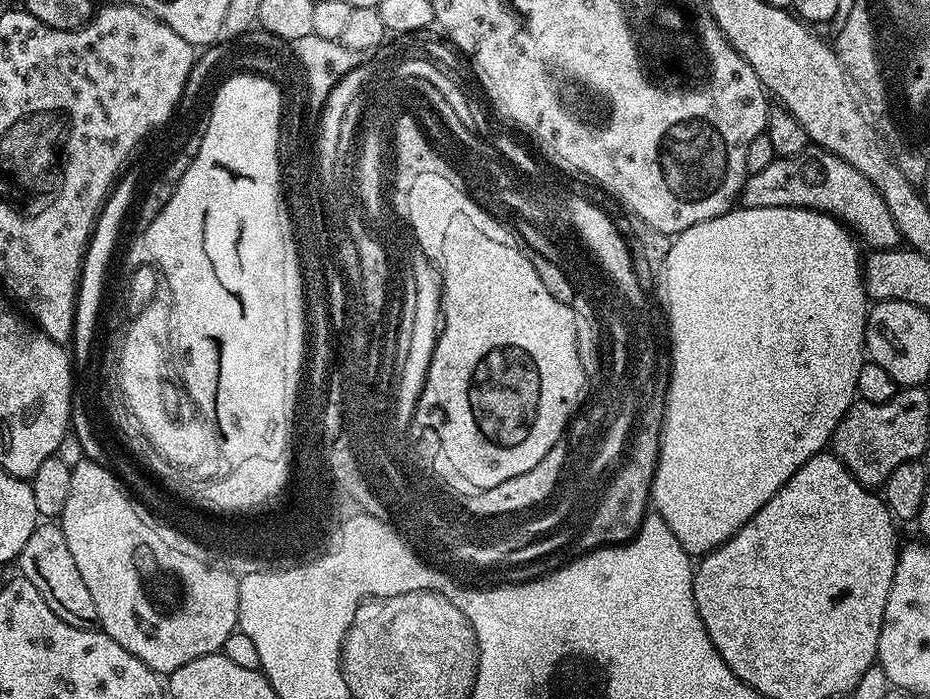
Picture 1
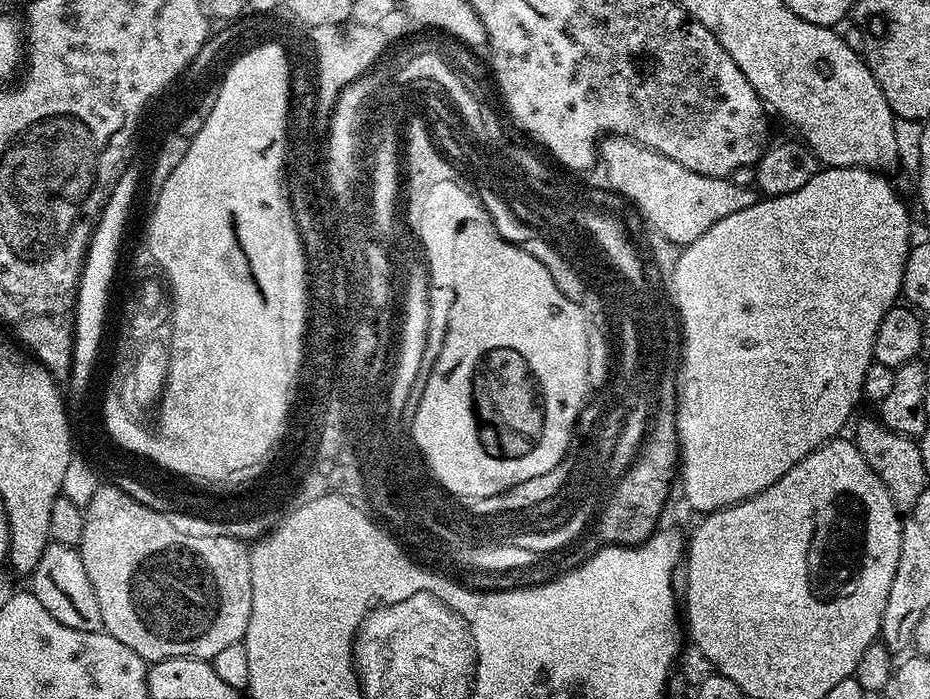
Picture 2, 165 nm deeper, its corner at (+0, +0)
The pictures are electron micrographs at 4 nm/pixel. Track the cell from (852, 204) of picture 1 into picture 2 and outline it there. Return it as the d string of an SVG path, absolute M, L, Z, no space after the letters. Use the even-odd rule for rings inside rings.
M607 135L598 145L598 164L604 167L604 176L608 179L607 187L634 206L639 219L658 235L664 235L681 246L693 244L710 226L722 222L722 218L730 218L730 214L738 214L738 210L746 210L754 206L758 199L755 187L734 186L731 178L723 176L703 176L694 170L686 170L686 166L678 166L674 158L666 158L638 142L628 140L625 136Z

